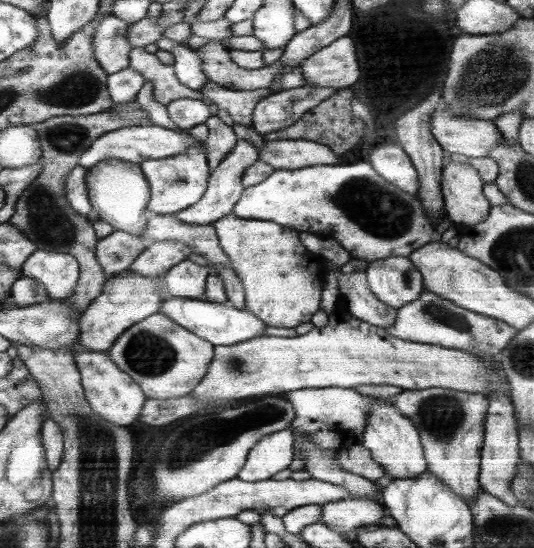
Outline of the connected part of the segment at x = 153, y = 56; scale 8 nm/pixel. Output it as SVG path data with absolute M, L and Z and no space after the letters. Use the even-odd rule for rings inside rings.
M137 47L132 50L131 59L131 69L142 71L148 80L155 83L155 98L160 103L168 105L184 98L204 100L199 90L180 81L179 66L162 63L157 53Z

